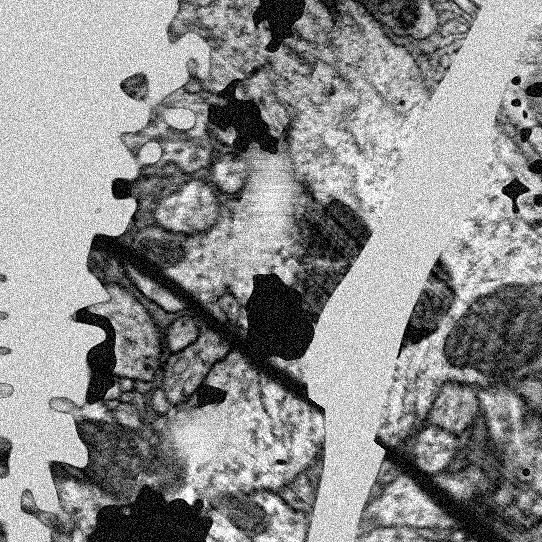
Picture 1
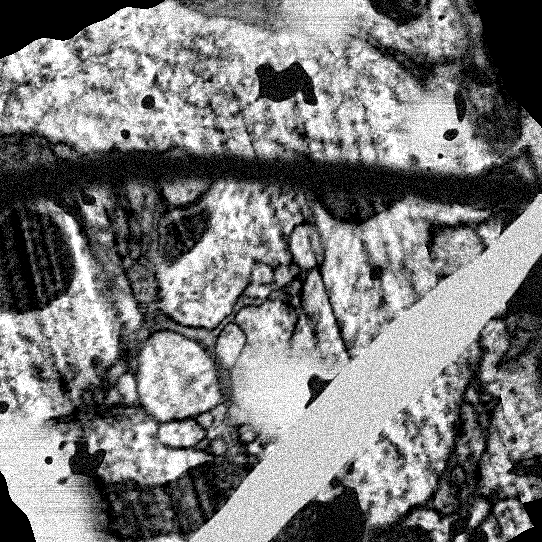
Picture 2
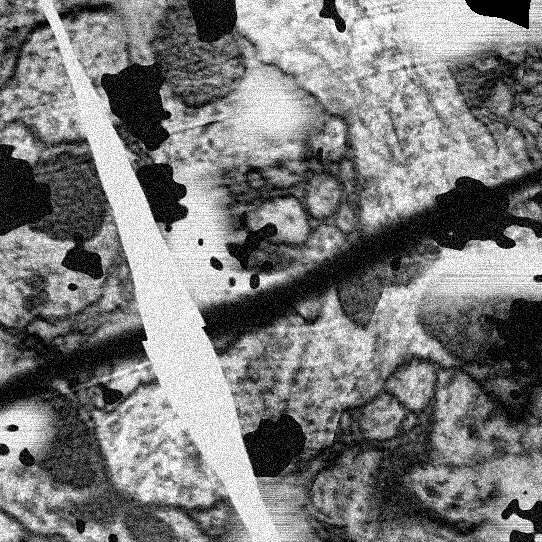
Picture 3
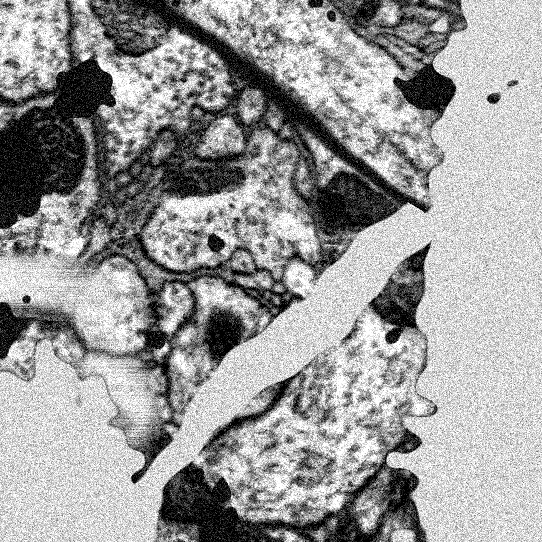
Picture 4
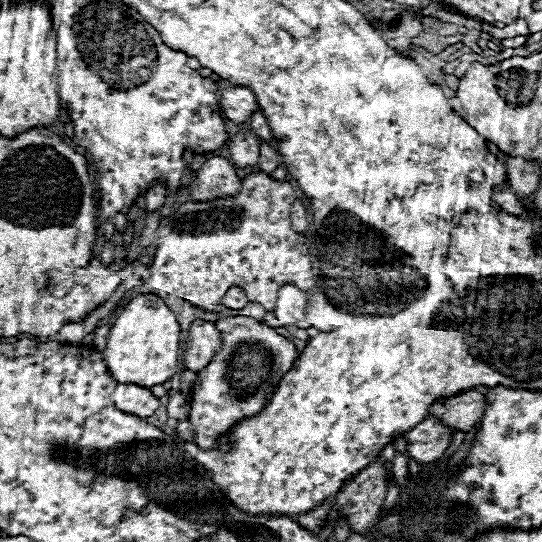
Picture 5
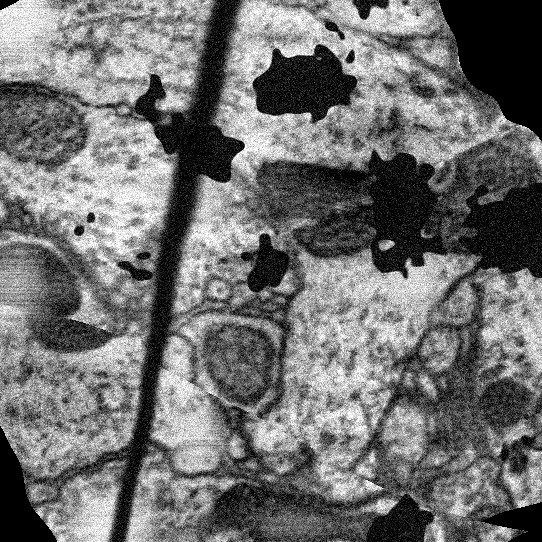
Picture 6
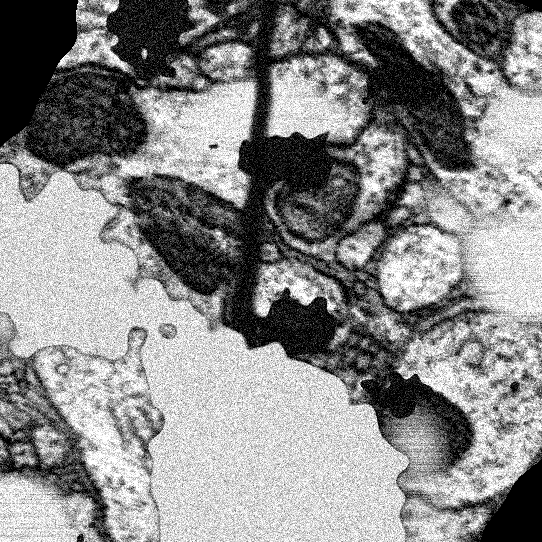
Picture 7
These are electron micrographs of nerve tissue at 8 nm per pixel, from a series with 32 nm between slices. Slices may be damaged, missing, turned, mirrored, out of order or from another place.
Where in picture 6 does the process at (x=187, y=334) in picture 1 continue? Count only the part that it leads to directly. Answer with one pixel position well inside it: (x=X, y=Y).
(x=175, y=356)

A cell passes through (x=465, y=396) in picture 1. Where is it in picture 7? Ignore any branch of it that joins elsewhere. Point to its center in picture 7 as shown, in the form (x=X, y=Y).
(x=184, y=71)

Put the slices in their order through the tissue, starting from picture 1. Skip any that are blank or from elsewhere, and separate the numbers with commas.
1, 2, 3, 4, 5, 6, 7

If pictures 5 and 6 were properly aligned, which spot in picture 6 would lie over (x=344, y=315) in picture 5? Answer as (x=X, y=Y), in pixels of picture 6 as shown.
(x=340, y=261)

